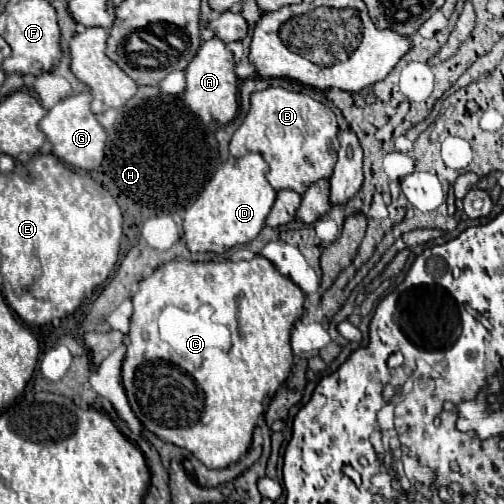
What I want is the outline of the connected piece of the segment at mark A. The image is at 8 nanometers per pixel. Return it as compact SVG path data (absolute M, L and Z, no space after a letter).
M211 38L201 44L193 60L189 62L185 70L185 92L183 92L183 102L185 106L199 116L203 122L215 120L217 124L225 126L227 122L233 120L237 114L237 86L239 78L233 72L233 54L225 48L225 44L219 38Z

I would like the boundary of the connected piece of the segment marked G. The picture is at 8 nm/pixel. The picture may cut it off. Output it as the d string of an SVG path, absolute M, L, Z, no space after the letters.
M89 92L73 94L65 100L61 100L59 104L55 104L47 112L47 116L39 122L41 132L47 136L47 140L53 146L53 156L57 156L57 160L61 160L65 166L71 166L77 170L87 170L87 172L101 166L105 138L107 138L105 130L101 128L101 124L95 118L95 114L89 110L89 104L91 104Z

